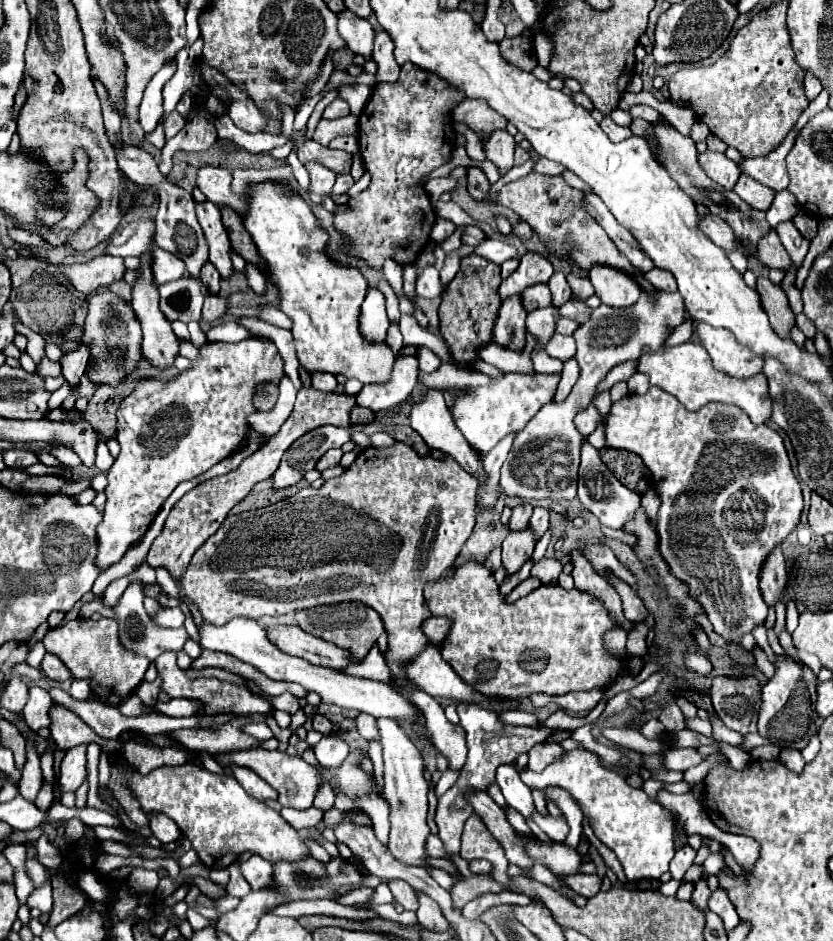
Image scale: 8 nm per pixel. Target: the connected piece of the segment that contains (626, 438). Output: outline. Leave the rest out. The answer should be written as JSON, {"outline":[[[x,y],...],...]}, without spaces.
{"outline":[[[650,388],[644,396],[628,394],[620,402],[616,402],[616,410],[610,410],[608,416],[606,416],[604,434],[606,434],[606,446],[636,452],[644,460],[644,464],[648,466],[648,470],[652,472],[652,476],[654,476],[654,480],[658,484],[656,486],[656,492],[658,492],[660,502],[662,502],[660,504],[660,510],[658,510],[658,520],[656,520],[658,552],[664,558],[664,562],[668,564],[670,574],[676,576],[680,582],[684,582],[688,586],[690,598],[694,598],[704,608],[708,620],[714,626],[714,632],[720,634],[728,644],[734,644],[734,646],[740,648],[742,636],[746,632],[752,632],[756,626],[764,624],[766,622],[766,616],[768,616],[768,606],[766,606],[766,602],[762,598],[762,592],[760,592],[760,586],[758,586],[762,564],[766,562],[766,558],[770,556],[770,552],[776,546],[780,546],[788,538],[788,534],[800,524],[800,514],[802,514],[802,508],[804,508],[800,482],[794,478],[794,472],[792,472],[792,466],[790,466],[790,460],[788,460],[788,454],[786,454],[786,448],[784,448],[782,436],[774,428],[770,428],[768,424],[762,424],[762,426],[752,424],[752,420],[748,418],[748,414],[742,408],[734,406],[734,404],[710,402],[704,408],[700,408],[696,412],[690,412],[674,396],[670,396],[670,394],[666,394],[664,390],[658,390],[658,388]]]}

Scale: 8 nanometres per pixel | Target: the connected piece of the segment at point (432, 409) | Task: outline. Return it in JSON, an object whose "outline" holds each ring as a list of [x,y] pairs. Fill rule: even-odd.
{"outline":[[[428,390],[424,394],[424,400],[420,404],[414,404],[412,406],[412,412],[410,412],[410,426],[424,438],[424,442],[434,448],[434,450],[440,450],[442,454],[450,456],[452,460],[456,460],[466,472],[470,472],[472,476],[476,476],[480,482],[486,482],[486,470],[482,466],[482,460],[478,458],[478,454],[470,448],[470,444],[466,442],[464,434],[456,428],[454,420],[452,420],[452,414],[444,402],[444,396],[440,390]]]}

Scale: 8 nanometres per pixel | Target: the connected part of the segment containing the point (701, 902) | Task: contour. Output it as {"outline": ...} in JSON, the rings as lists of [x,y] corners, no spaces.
{"outline":[[[698,880],[698,882],[694,884],[694,892],[692,892],[692,900],[690,900],[690,902],[694,902],[696,908],[700,908],[700,910],[706,912],[708,898],[710,898],[710,890],[708,890],[706,880]]]}

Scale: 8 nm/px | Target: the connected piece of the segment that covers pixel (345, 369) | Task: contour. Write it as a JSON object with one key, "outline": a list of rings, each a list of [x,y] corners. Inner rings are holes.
{"outline":[[[262,182],[248,186],[248,214],[244,216],[244,226],[250,232],[258,252],[266,258],[268,272],[266,280],[280,290],[282,302],[280,308],[294,320],[294,342],[298,350],[300,366],[308,372],[330,372],[334,376],[356,378],[362,384],[384,384],[390,380],[396,356],[388,348],[388,344],[370,344],[358,330],[358,316],[360,306],[366,296],[366,280],[356,268],[346,268],[332,262],[326,256],[326,242],[328,234],[320,228],[318,218],[314,216],[306,198],[298,192],[292,192],[290,186],[276,184],[276,182]]]}

